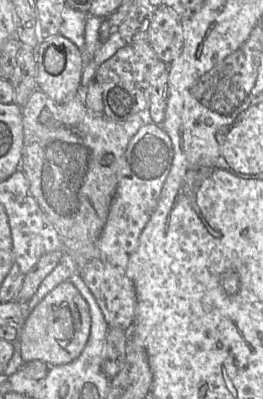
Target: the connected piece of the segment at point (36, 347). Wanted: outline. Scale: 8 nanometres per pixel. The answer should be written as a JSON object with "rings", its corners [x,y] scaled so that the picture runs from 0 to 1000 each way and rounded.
{"rings":[[[262,704],[198,724],[118,777],[68,822],[68,857],[91,905],[156,902],[190,917],[243,915],[297,897],[342,837],[338,767],[300,727]]]}

